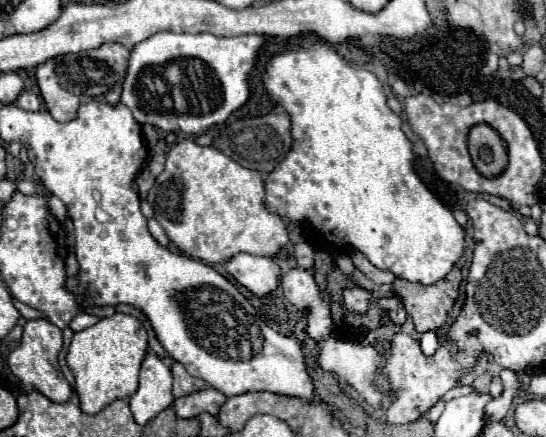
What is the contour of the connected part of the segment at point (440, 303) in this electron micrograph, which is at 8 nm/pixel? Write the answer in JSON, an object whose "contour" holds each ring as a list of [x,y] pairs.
{"contour":[[[454,266],[446,278],[430,286],[396,278],[392,284],[392,294],[404,300],[404,310],[414,318],[418,332],[438,330],[458,298],[460,282],[460,268]]]}

